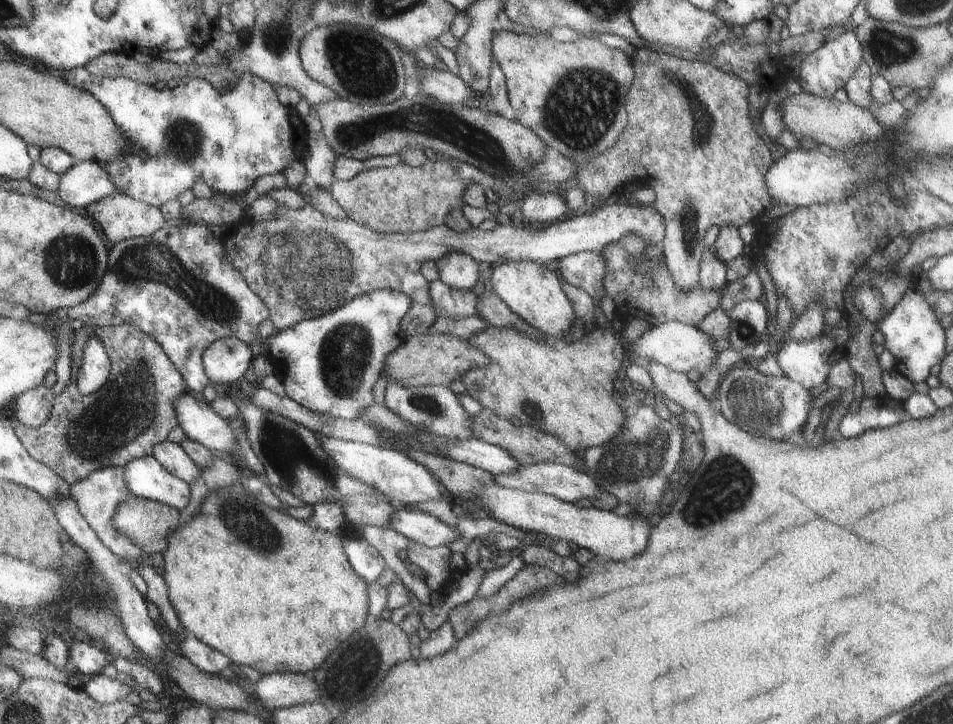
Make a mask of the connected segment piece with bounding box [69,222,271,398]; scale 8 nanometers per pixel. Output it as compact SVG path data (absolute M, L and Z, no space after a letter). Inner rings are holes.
M197 222L197 224L189 224L189 226L187 224L183 224L183 226L167 224L167 226L163 226L163 230L155 232L151 238L133 238L133 240L113 246L111 256L109 256L107 278L103 278L99 290L87 302L81 302L81 304L69 308L69 318L83 322L83 326L87 330L91 330L85 336L87 342L85 342L83 356L81 356L81 370L79 370L81 396L91 396L91 394L99 392L109 382L109 378L113 374L111 358L109 358L103 342L93 334L93 330L105 328L105 326L121 326L125 322L125 324L133 324L133 326L137 324L139 330L153 336L165 348L167 356L171 356L171 360L181 368L181 372L187 380L189 392L203 398L205 390L211 386L211 380L205 376L205 368L203 368L205 350L211 344L221 342L223 338L237 338L237 340L245 342L247 346L253 346L255 342L261 344L263 336L259 332L259 326L263 322L269 322L271 312L269 312L267 304L249 288L247 280L235 268L235 264L231 264L231 260L227 258L223 238L215 236L215 230Z

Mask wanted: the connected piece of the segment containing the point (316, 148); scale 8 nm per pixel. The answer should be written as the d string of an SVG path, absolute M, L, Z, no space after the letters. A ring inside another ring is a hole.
M321 134L315 140L309 140L309 156L305 158L307 176L319 188L333 188L335 186L335 168L339 162L339 152L335 152L333 144Z

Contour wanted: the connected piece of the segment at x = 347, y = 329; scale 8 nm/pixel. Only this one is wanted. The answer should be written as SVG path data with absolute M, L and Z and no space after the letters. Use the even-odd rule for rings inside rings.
M377 290L375 294L363 294L363 298L355 298L347 306L333 310L323 318L313 318L293 326L291 330L279 332L271 338L269 350L273 362L279 362L287 368L285 390L287 398L301 404L303 408L317 412L319 416L329 416L335 420L361 420L367 410L375 410L375 384L381 380L383 358L403 346L403 318L411 314L413 300L401 292L391 290Z

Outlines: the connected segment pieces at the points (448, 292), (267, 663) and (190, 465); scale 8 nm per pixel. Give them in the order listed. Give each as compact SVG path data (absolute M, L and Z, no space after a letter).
M443 280L431 284L431 298L439 308L439 316L449 318L469 318L479 316L479 296L471 290L455 290L447 286Z
M243 482L209 490L207 498L201 502L201 508L195 514L191 514L187 520L183 520L175 530L167 532L167 542L169 542L169 548L163 552L163 570L165 570L163 576L169 586L173 608L175 608L175 612L179 612L185 632L193 634L197 640L205 642L213 650L229 656L231 662L237 666L249 666L263 676L269 676L275 672L307 676L307 674L315 672L325 662L325 658L331 656L331 652L337 646L343 646L343 642L347 642L347 638L351 638L353 634L359 634L359 630L363 630L363 626L367 626L367 622L369 622L369 614L371 614L371 600L369 600L369 592L367 592L369 584L351 566L351 558L347 556L347 548L343 546L341 534L313 528L309 522L291 518L289 514L259 500L255 494L251 494L245 488Z
M167 438L155 446L151 456L173 476L179 476L181 480L193 484L195 478L201 476L201 466L197 466L191 456L181 448L181 444L175 438Z

